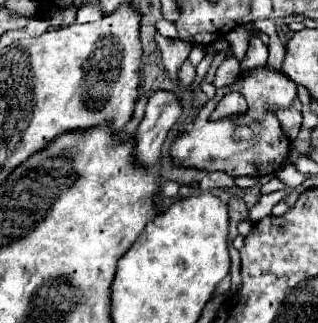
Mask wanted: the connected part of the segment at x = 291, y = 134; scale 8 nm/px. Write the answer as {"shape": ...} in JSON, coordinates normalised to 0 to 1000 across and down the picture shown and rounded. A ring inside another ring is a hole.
{"shape":[[[890,334],[871,347],[871,365],[884,378],[884,396],[896,402],[903,427],[909,433],[928,433],[934,415],[940,415],[940,396],[947,396],[947,347],[934,334]]]}

